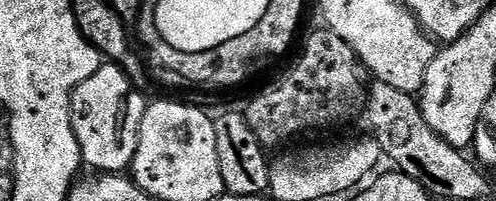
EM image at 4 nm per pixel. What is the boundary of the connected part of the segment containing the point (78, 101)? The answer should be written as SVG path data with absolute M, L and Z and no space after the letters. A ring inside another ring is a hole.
M112 63L102 64L91 79L79 83L71 99L73 130L75 139L79 139L81 160L88 168L89 165L93 168L90 170L124 174L132 166L147 108L147 100L141 93L144 92L129 80L129 76Z

